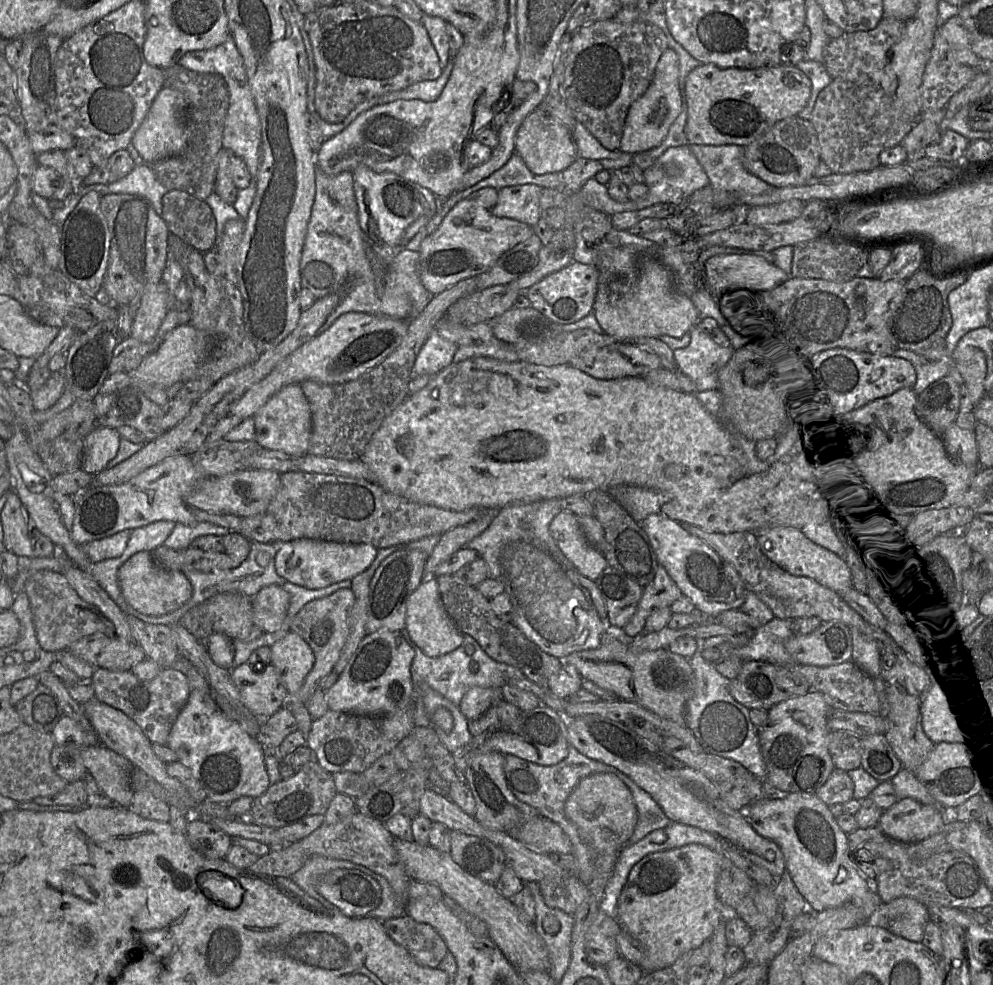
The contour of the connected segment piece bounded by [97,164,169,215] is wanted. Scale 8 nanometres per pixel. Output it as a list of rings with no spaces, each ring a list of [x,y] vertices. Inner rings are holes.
[[[141,164],[120,180],[101,186],[101,194],[135,194],[147,199],[156,213],[161,215],[162,197],[169,190],[157,179],[150,164]]]

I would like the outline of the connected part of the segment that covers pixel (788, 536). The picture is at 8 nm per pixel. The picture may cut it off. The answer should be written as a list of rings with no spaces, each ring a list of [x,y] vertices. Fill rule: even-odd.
[[[770,527],[758,532],[758,542],[762,552],[774,563],[792,575],[808,577],[835,591],[846,601],[846,595],[853,589],[851,563],[845,562],[835,553],[815,544],[801,529],[795,527]]]

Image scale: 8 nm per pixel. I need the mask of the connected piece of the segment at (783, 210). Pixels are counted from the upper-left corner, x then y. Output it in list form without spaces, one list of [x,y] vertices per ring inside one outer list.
[[[798,199],[753,206],[748,209],[745,222],[757,226],[789,222],[799,217],[804,207],[805,202]]]

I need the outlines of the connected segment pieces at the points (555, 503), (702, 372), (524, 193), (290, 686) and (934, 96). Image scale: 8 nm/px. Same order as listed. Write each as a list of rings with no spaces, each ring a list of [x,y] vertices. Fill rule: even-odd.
[[[562,499],[509,504],[498,510],[489,527],[465,547],[477,551],[487,562],[488,578],[503,583],[513,607],[513,625],[543,652],[565,661],[573,652],[597,648],[608,624],[570,575],[571,570],[577,570],[550,533],[551,521],[563,512]]]
[[[698,325],[688,334],[688,346],[673,352],[678,369],[693,381],[697,393],[718,390],[718,371],[735,353],[702,334]]]
[[[533,184],[505,187],[498,191],[496,205],[490,210],[500,218],[509,218],[534,228],[540,219],[541,187]]]
[[[289,632],[274,643],[270,651],[271,665],[277,670],[289,695],[295,694],[313,668],[313,650],[299,635]]]
[[[940,24],[922,78],[921,113],[944,108],[954,94],[971,82],[977,74],[976,69],[956,60]]]

